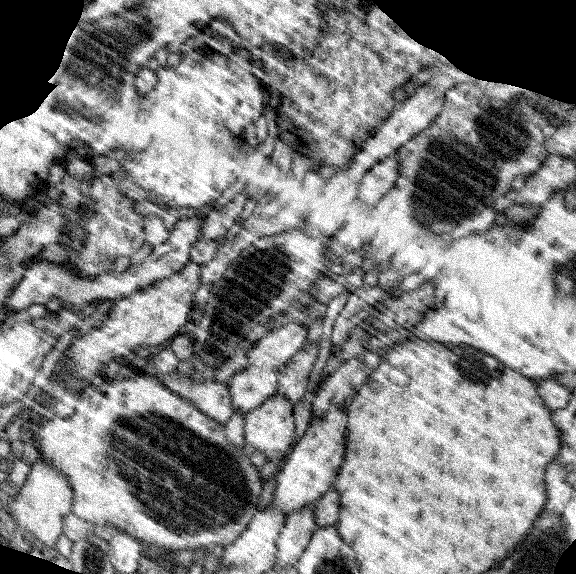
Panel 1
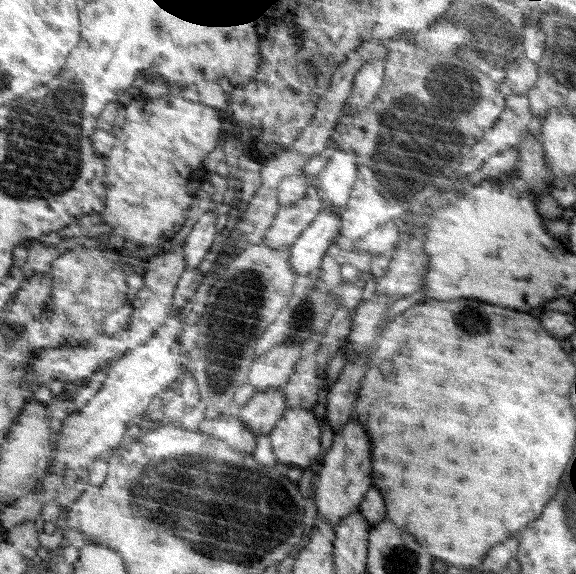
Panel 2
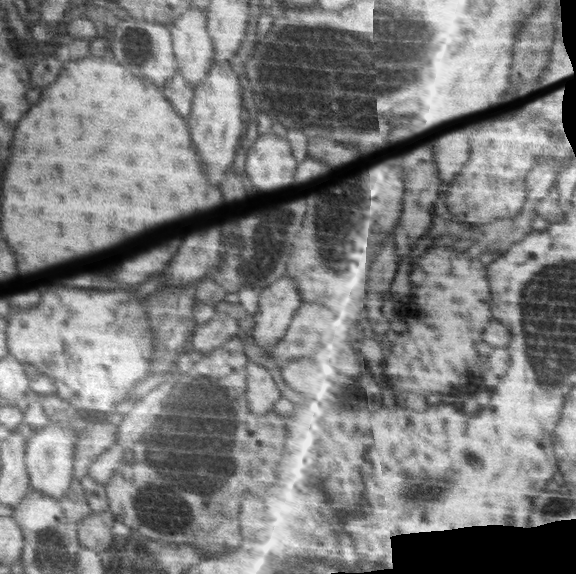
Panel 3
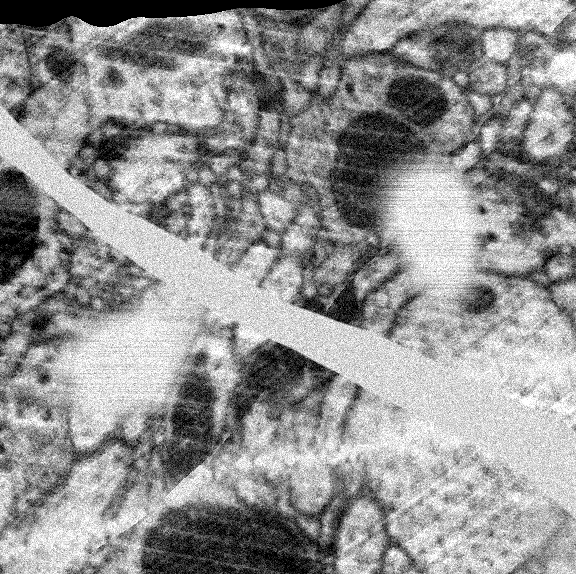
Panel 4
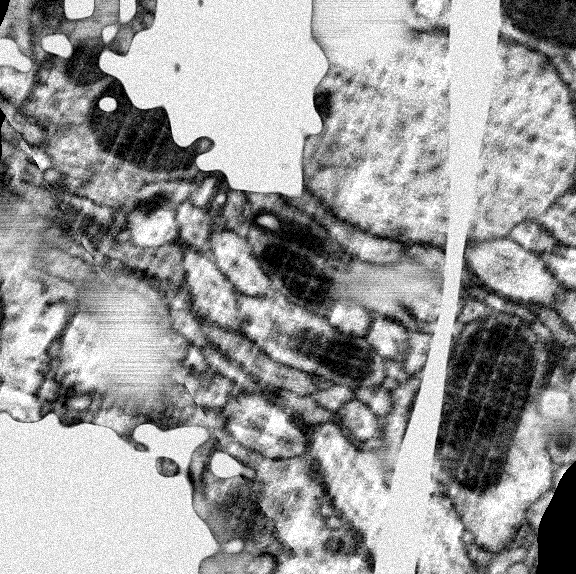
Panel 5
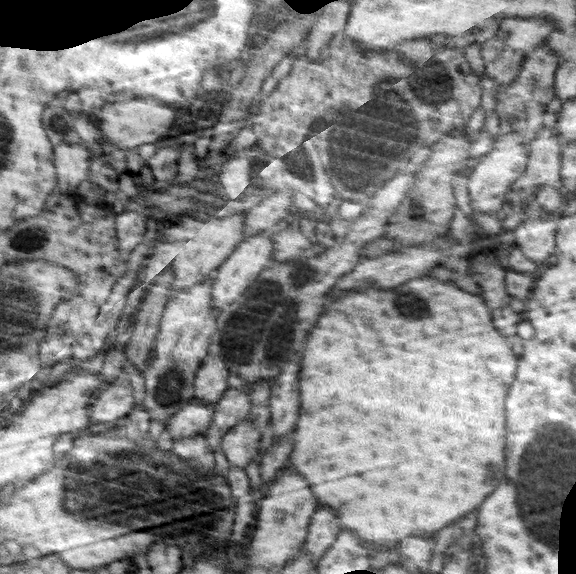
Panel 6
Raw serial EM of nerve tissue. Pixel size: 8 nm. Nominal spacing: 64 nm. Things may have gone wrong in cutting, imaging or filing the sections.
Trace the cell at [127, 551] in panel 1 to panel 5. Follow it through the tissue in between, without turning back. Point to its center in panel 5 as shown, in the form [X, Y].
[554, 403]

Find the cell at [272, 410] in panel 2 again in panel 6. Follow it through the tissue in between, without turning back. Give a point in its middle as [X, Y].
[195, 420]

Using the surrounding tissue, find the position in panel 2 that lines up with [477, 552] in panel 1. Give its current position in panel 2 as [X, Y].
[533, 494]

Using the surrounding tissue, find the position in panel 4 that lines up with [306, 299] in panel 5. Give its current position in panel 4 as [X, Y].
[233, 414]

